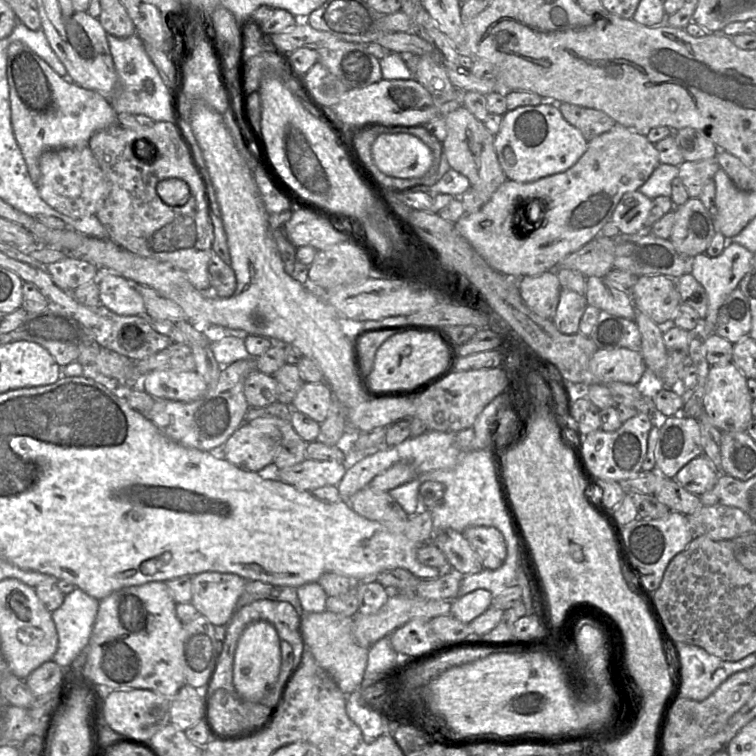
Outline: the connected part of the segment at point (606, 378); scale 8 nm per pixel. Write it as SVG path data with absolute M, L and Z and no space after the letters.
M628 348L598 349L590 358L588 368L583 371L582 388L592 384L623 382L636 385L646 370L646 364L640 350Z

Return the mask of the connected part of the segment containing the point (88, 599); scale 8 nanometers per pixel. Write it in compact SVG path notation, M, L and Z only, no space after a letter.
M76 588L65 595L62 605L51 612L58 634L58 647L52 660L67 671L77 670L85 659L86 647L98 613L99 600Z

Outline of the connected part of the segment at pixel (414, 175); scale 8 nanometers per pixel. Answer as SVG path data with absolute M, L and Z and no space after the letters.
M382 133L371 146L378 169L390 177L417 179L433 165L431 149L418 137L408 133Z

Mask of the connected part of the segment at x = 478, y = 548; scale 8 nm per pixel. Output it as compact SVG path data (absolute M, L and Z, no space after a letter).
M473 526L460 532L479 556L487 570L500 568L507 555L504 536L494 527Z

